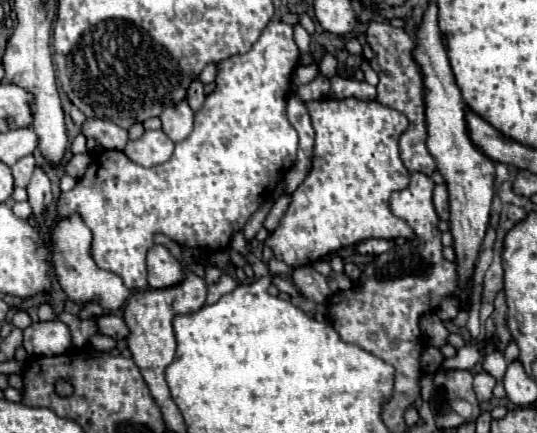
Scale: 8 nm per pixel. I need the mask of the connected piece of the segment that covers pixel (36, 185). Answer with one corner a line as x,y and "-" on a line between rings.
36,166
32,180
28,184
28,202
36,216
44,214
46,208
52,204
52,190
50,190
50,178
46,174
46,166

